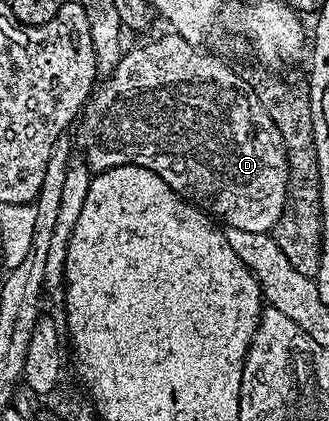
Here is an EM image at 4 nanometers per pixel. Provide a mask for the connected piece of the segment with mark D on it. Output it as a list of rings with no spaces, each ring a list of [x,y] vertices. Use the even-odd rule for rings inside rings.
[[[174,34],[166,35],[160,40],[153,41],[152,44],[143,44],[132,52],[131,49],[124,51],[123,57],[117,62],[111,75],[102,81],[103,88],[101,84],[94,89],[91,99],[87,101],[81,113],[83,125],[79,128],[79,144],[83,147],[82,159],[95,174],[117,166],[123,166],[125,169],[129,166],[141,166],[145,170],[153,170],[153,174],[157,174],[187,203],[191,204],[194,200],[199,200],[199,203],[206,204],[207,208],[211,208],[208,216],[222,222],[227,228],[270,233],[281,218],[283,209],[288,207],[289,185],[292,179],[291,167],[287,165],[287,148],[283,145],[278,128],[265,110],[260,93],[257,94],[253,89],[247,88],[246,82],[225,61],[203,52],[207,50],[191,44],[185,38]]]

